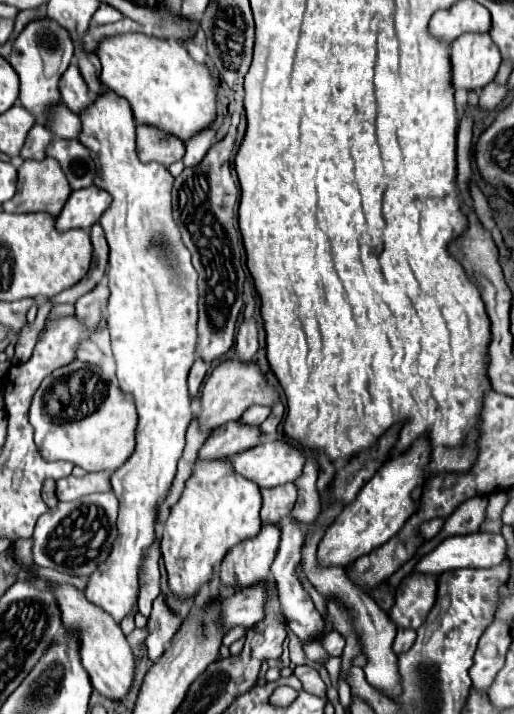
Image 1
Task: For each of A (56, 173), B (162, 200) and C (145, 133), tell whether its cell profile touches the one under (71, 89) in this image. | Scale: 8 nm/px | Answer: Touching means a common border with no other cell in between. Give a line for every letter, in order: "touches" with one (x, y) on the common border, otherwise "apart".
A: apart
B: touches (88, 107)
C: apart

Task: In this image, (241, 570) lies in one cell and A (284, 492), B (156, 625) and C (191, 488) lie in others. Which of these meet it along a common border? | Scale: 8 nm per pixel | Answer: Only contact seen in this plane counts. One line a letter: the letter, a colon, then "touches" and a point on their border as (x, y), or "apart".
A: touches (270, 523)
B: apart
C: touches (237, 545)

